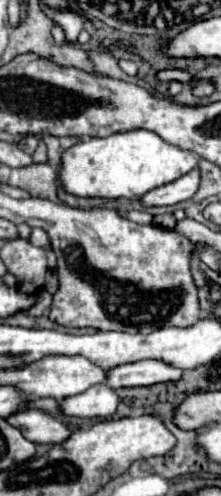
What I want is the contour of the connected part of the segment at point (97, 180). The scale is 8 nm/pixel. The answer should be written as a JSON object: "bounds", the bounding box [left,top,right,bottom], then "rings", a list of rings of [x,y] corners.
{"bounds":[59,130,199,200],"rings":[[[131,130],[113,134],[107,138],[87,138],[67,148],[59,166],[59,186],[73,196],[87,198],[129,198],[137,200],[153,188],[165,186],[193,168],[197,168],[199,156],[189,150],[181,150],[163,142],[155,132]]]}

